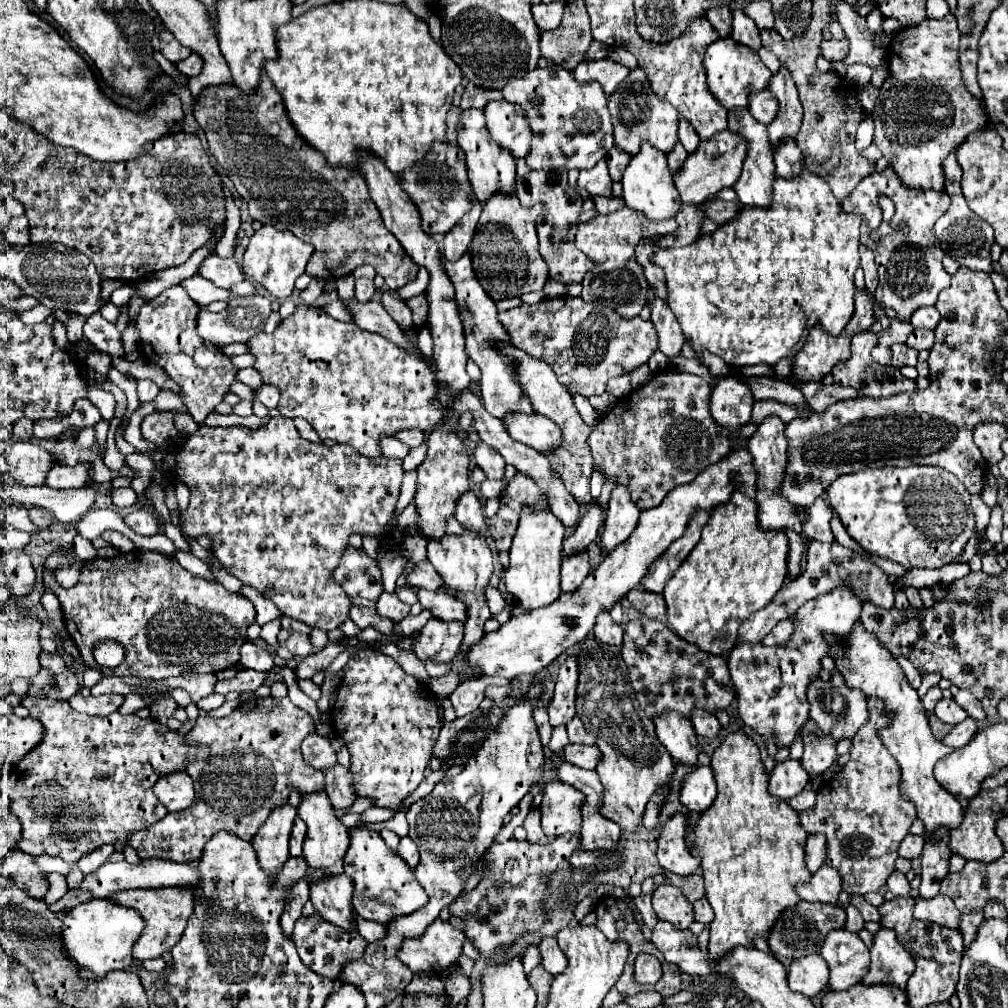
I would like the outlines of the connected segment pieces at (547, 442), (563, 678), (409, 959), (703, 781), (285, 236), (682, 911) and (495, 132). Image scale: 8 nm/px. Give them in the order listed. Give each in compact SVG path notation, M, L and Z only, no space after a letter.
M508 416L508 420L504 420L506 430L510 432L510 436L542 454L548 454L556 448L560 448L562 444L562 432L560 428L550 422L546 416Z
M572 654L566 658L566 662L558 670L554 696L552 696L552 702L548 704L548 716L552 726L568 724L574 718L576 686L578 686L578 656Z
M436 918L436 922L432 922L422 936L404 940L396 952L396 958L412 972L440 976L446 968L458 962L458 956L462 954L462 942L464 932L460 928Z
M698 766L686 774L680 790L680 802L694 814L706 812L716 800L716 780L710 766Z
M262 226L258 232L252 234L252 238L248 242L242 270L252 282L260 284L274 298L282 300L292 294L294 282L298 276L304 274L304 266L310 256L312 256L312 244L296 238L288 230L276 230L274 226Z
M668 882L656 886L656 890L652 894L652 908L656 910L660 920L670 922L678 930L684 930L694 922L692 904L684 898L680 888L676 888Z
M506 100L488 102L484 108L486 128L492 140L508 150L514 158L524 158L528 154L528 144L532 140L528 132L528 122L524 120L524 112L516 108L516 104L508 104Z

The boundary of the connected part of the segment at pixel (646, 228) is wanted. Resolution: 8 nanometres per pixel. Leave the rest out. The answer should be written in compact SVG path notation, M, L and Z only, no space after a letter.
M624 206L618 212L596 216L588 224L578 224L576 232L576 248L584 252L596 268L588 274L590 280L582 282L582 300L590 304L600 304L612 308L622 318L634 318L642 312L646 304L646 292L648 282L644 278L644 272L640 264L636 264L634 248L644 238L644 234L652 232L650 220L644 220L640 212L632 212L628 206Z

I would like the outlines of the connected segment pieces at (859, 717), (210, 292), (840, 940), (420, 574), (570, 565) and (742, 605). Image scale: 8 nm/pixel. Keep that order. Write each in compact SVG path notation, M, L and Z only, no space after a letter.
M816 678L812 682L812 688L808 688L808 704L810 704L810 718L818 724L818 728L826 736L832 736L834 742L840 742L842 738L852 738L868 718L866 696L860 690L852 690L848 686L836 688L820 678Z
M194 274L186 280L180 282L180 286L188 292L188 296L198 304L198 306L208 306L216 300L228 300L230 292L228 290L222 290L222 288L216 288L210 280L202 278L200 274Z
M848 930L830 932L820 950L830 968L830 988L846 990L862 982L870 968L870 952L858 934Z
M428 560L418 562L414 566L414 570L408 574L406 580L408 580L410 586L432 590L432 592L436 592L438 586L440 586L440 576L438 576L438 572L432 568L432 564Z
M580 552L574 556L568 556L562 564L562 592L574 592L584 576L588 576L590 564L588 564L588 552Z
M734 492L728 504L714 508L710 524L702 528L700 542L662 592L668 626L680 638L698 644L706 652L730 652L738 642L740 624L752 612L764 608L782 588L788 574L786 558L786 534L760 532L756 524L756 502L742 492Z

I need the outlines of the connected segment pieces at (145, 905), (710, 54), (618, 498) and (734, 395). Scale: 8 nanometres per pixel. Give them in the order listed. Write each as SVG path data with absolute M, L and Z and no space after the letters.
M152 888L152 890L132 890L132 892L120 892L116 896L110 896L110 900L132 906L144 916L144 932L140 936L140 942L134 948L136 960L146 958L160 958L164 952L170 952L174 944L182 938L184 928L188 924L190 914L194 912L194 890L192 888Z
M720 38L718 42L714 42L706 52L704 66L706 66L708 88L710 88L712 96L726 110L748 108L748 96L756 90L768 88L768 78L772 76L770 70L758 58L758 54L748 52L748 48L740 48L740 44L736 44L732 38Z
M614 488L608 500L608 518L604 524L604 532L600 534L600 544L604 548L616 548L634 532L634 528L638 526L638 518L640 510L632 502L630 492Z
M734 376L716 382L710 396L710 414L714 422L726 430L738 430L750 422L754 396L750 386Z

